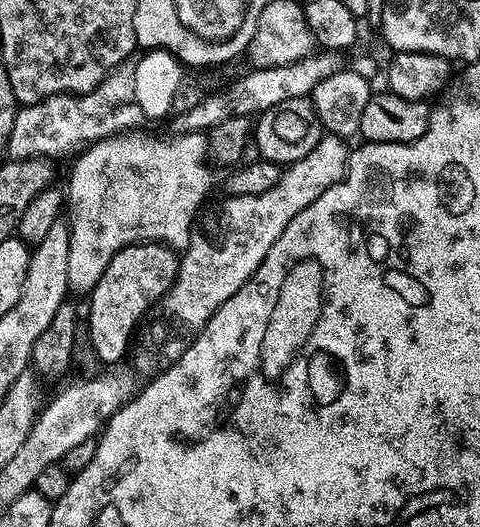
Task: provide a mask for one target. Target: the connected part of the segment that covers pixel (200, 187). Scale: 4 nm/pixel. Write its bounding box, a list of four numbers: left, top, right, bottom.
[65,132,215,296]

